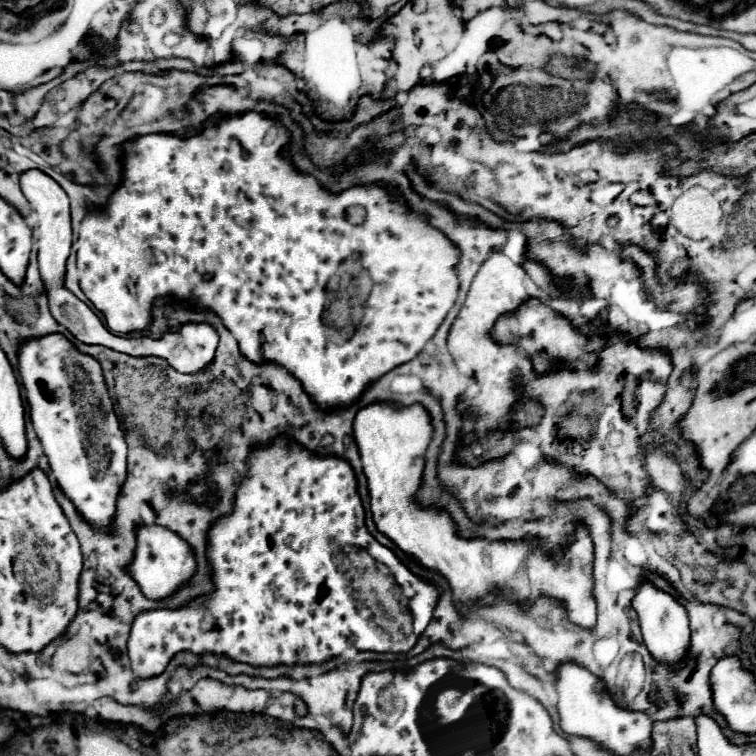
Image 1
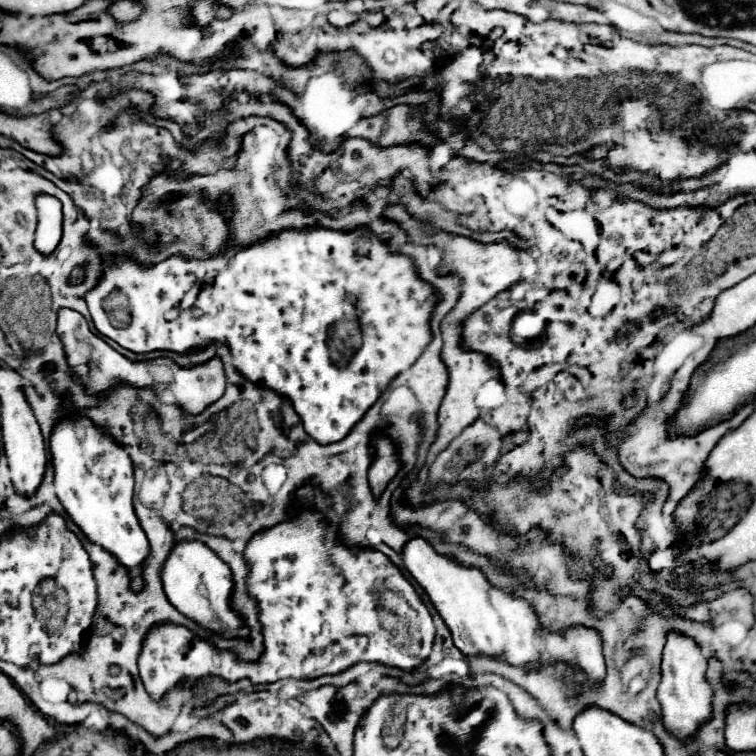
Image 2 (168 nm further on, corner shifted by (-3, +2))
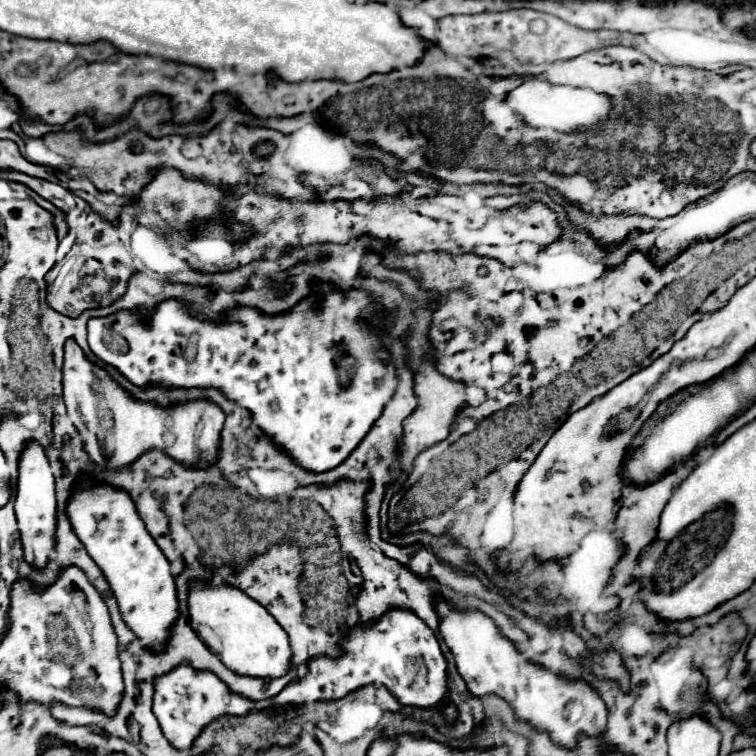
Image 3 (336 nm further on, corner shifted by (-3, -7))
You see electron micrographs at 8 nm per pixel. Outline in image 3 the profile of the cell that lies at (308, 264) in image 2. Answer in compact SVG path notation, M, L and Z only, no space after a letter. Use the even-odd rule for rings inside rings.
M315 282L313 288L315 288L315 292L317 292L319 298L321 298L319 304L317 304L315 298L307 298L307 300L303 300L301 304L297 304L293 310L289 310L289 312L285 312L285 314L279 314L279 316L265 316L265 314L261 314L261 312L255 310L255 308L241 306L241 308L235 308L233 312L229 312L229 314L227 314L229 320L225 320L225 322L221 322L221 324L197 322L195 318L191 318L187 306L185 306L183 302L179 302L179 300L165 300L165 302L161 302L161 304L157 306L155 314L153 314L147 322L143 322L141 316L135 314L135 312L121 310L121 312L113 314L113 316L95 318L95 320L89 322L89 326L87 326L87 328L89 328L89 348L91 348L91 352L93 352L101 362L105 362L105 364L117 368L131 384L135 384L135 386L139 386L139 388L145 388L145 386L163 386L163 388L217 388L217 390L221 390L227 400L235 402L235 404L241 406L241 408L247 408L247 410L251 412L251 416L253 416L253 422L255 422L269 438L273 438L273 442L277 442L279 448L281 448L285 454L289 454L289 458L291 458L297 466L301 466L303 470L309 470L309 472L333 470L333 468L337 468L343 460L347 460L347 456L357 448L357 444L365 438L365 434L371 430L371 426L375 424L375 420L381 416L383 406L389 402L389 398L391 398L393 392L395 392L397 380L395 380L391 368L387 366L389 354L387 354L385 348L379 344L379 336L371 334L371 332L365 330L365 326L363 326L365 320L369 320L369 318L373 316L373 312L375 312L375 304L371 302L371 296L369 296L367 292L363 292L363 290L349 290L349 292L341 294L341 292L337 292L337 290L335 290L331 284L327 284L327 282ZM193 334L197 336L197 354L195 354L195 360L193 360L193 362L187 362L187 360L185 360L185 348L187 348L189 338L191 338ZM341 354L351 354L351 356L353 356L353 366L355 366L355 376L351 376L351 380L349 380L347 386L341 386L341 382L339 382L337 356L341 356Z

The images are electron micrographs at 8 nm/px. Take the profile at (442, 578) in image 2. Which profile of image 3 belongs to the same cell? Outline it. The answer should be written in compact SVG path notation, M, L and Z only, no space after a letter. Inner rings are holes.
M437 598L437 612L441 616L441 634L455 654L457 670L465 680L469 692L477 698L499 696L511 708L517 720L531 724L537 732L547 732L551 742L559 748L577 748L579 736L599 738L607 726L607 708L601 696L583 680L567 680L539 664L527 662L511 640L507 640L493 620L479 610L461 614L443 598Z

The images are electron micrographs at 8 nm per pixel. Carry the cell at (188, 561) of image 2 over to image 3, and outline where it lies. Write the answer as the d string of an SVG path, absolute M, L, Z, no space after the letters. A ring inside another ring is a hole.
M209 582L191 584L189 618L189 624L199 634L199 638L235 674L255 678L281 678L291 670L293 648L289 636L259 602L243 594L239 588L225 584L215 588Z

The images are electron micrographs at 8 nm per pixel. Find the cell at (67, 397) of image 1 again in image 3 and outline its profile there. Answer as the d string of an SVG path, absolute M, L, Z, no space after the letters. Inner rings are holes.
M81 478L81 484L69 498L67 516L89 556L109 582L125 624L133 630L143 648L153 654L163 654L179 618L175 578L165 554L145 530L131 496L113 486L103 490L101 486L93 486L87 478Z

